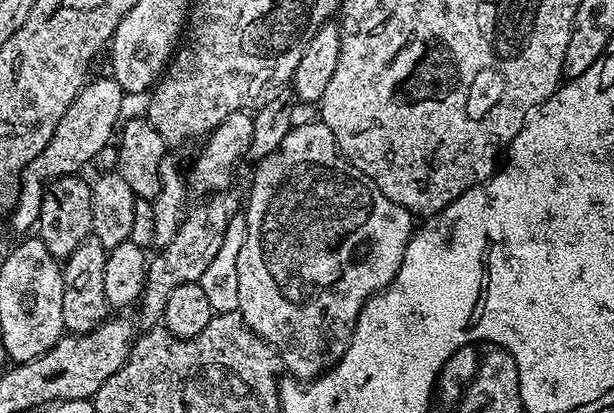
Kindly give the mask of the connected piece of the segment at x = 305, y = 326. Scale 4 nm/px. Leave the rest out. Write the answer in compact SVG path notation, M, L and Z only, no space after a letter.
M323 122L311 124L297 124L282 138L276 150L271 152L265 160L255 165L256 173L252 176L252 189L246 192L246 211L243 213L244 221L248 227L246 238L242 242L242 250L238 250L238 302L239 313L263 340L267 340L276 349L281 365L288 368L293 377L301 382L315 380L324 375L337 360L343 356L348 348L348 341L356 331L356 319L364 309L364 302L384 291L388 284L398 274L402 266L402 258L406 254L408 239L414 231L413 213L407 212L398 202L390 202L386 194L377 186L376 181L364 171L356 167L347 156L341 152L332 131Z

